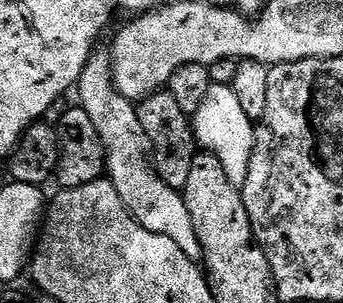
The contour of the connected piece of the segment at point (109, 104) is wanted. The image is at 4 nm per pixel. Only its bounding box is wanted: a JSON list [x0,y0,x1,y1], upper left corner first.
[76,50,202,261]

